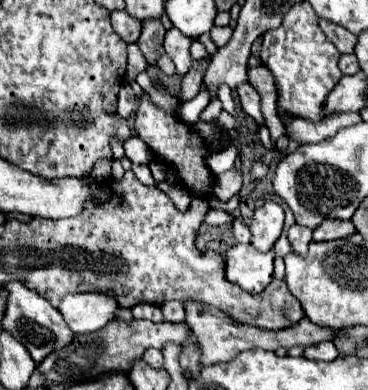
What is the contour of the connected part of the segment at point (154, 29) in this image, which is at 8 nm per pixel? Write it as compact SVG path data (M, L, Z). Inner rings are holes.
M146 20L146 24L142 24L142 36L138 40L138 46L150 64L154 64L158 56L164 52L162 48L164 34L166 34L166 28L160 20Z

